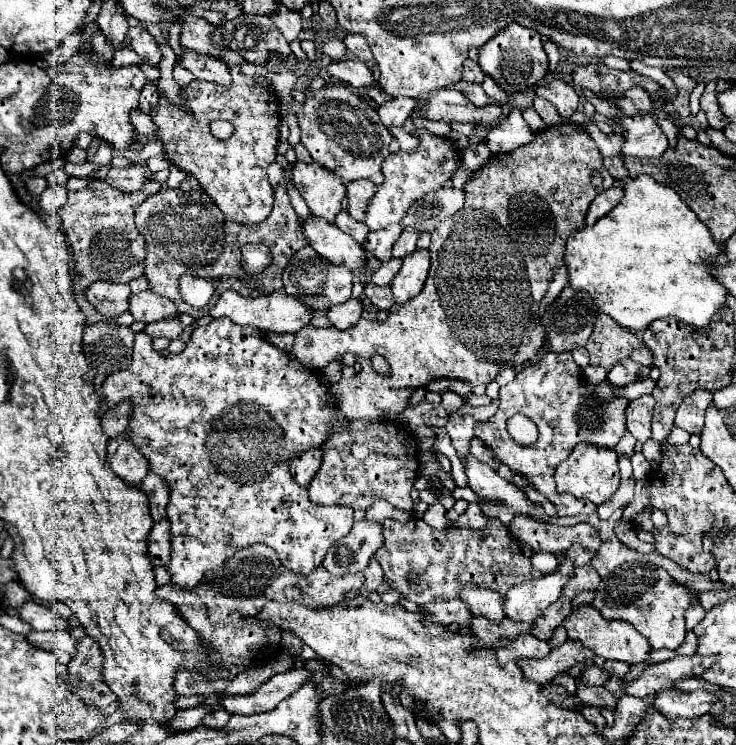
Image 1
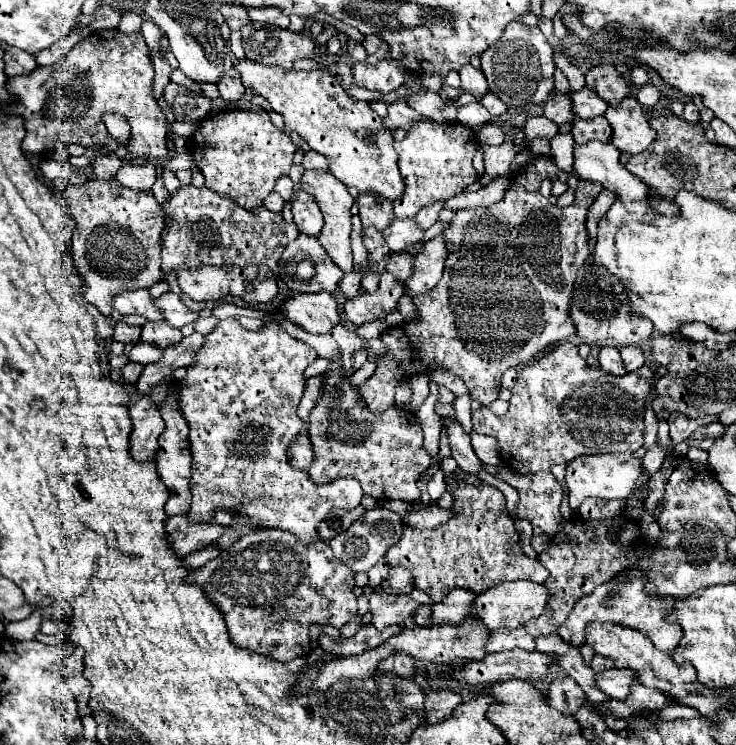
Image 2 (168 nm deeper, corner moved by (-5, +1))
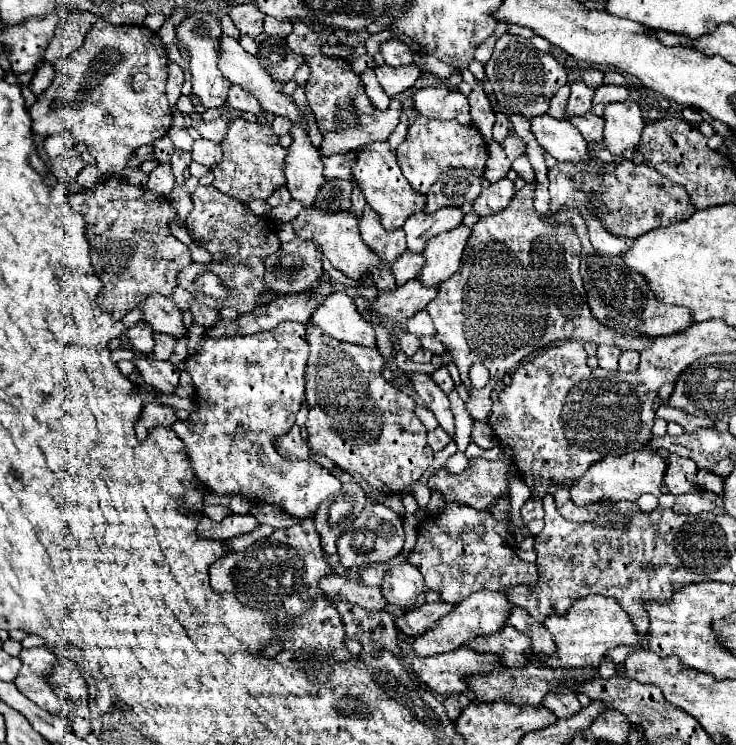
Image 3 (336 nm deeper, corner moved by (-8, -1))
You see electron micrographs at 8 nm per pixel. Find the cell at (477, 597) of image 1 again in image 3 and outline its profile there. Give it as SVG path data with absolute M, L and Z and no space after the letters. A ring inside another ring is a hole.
M425 603L421 607L415 607L411 609L409 613L401 615L401 617L395 617L395 625L401 633L413 637L413 635L419 635L423 631L427 631L427 627L431 627L435 621L439 621L441 617L445 617L447 613L451 613L453 605L449 603Z

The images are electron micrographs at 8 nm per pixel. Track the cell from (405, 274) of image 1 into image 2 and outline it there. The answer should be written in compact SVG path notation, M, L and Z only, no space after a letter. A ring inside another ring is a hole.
M438 235L432 241L428 241L424 249L414 257L414 271L406 279L406 295L416 297L418 293L434 289L434 285L442 277L444 259L446 259L444 237Z

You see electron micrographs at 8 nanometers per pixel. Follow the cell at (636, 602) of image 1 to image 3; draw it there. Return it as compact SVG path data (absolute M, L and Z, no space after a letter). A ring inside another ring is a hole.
M589 595L585 599L575 601L563 615L549 615L545 619L545 629L551 633L555 643L553 655L537 655L533 649L529 649L529 661L539 661L551 669L597 669L601 659L605 657L607 649L613 649L617 645L635 645L641 643L641 649L647 647L647 635L641 637L635 633L635 625L627 617L627 613L619 607L615 599L601 597L601 595Z

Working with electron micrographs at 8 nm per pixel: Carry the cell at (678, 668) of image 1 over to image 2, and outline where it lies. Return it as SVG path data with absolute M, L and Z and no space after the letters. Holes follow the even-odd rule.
M608 669L602 675L596 675L598 689L612 699L626 699L630 687L638 681L634 669Z

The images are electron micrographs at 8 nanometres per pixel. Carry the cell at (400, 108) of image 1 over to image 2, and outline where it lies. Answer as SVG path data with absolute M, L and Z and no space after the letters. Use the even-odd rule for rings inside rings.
M418 91L408 97L408 105L416 109L422 115L432 117L434 121L454 121L456 119L456 107L452 103L446 103L442 95L434 91Z

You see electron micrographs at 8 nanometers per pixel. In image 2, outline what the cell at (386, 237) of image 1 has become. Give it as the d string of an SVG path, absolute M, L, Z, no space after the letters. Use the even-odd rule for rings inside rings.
M396 219L390 227L382 231L386 245L392 251L404 251L410 243L416 243L424 237L424 231L418 229L414 219Z

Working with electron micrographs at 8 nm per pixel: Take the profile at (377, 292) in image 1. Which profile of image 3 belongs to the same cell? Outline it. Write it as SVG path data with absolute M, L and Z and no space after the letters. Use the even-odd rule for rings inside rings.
M419 311L415 313L409 321L407 321L407 331L417 335L417 337L423 337L423 335L435 335L435 327L433 327L433 321L429 319L427 311Z

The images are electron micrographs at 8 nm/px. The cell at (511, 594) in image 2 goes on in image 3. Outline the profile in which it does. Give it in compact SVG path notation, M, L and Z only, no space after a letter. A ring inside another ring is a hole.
M487 589L475 591L465 601L457 603L455 609L449 615L445 615L445 619L441 619L439 623L433 623L433 627L429 627L425 633L415 637L415 641L413 641L415 655L417 657L429 657L429 655L455 651L457 647L461 647L465 641L469 641L473 637L495 633L505 625L505 619L509 617L511 607L513 605L509 603L505 593L493 593L493 591L487 591Z

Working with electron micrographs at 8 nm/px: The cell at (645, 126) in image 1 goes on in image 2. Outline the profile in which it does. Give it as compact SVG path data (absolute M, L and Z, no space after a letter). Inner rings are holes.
M630 95L618 107L608 107L604 117L610 121L614 135L612 143L628 155L638 155L654 141L656 133L650 129L648 117L644 115L640 101Z

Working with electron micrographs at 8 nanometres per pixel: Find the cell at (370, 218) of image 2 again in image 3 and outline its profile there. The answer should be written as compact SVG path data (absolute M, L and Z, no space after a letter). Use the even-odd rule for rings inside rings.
M365 205L363 215L359 219L359 231L363 241L389 265L393 265L393 259L397 259L397 255L405 253L405 233L403 231L385 231L381 227L381 221L377 217L377 213Z

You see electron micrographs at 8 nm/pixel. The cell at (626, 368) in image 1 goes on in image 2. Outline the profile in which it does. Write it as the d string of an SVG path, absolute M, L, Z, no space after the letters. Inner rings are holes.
M604 347L604 349L600 351L600 355L598 355L598 361L600 361L602 369L604 369L606 373L610 373L610 375L622 377L622 375L628 373L626 367L624 367L624 363L622 363L620 351L618 351L616 347Z

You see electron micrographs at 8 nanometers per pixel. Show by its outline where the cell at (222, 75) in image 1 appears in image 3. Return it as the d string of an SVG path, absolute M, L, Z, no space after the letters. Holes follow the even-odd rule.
M231 85L229 89L229 95L227 95L227 103L233 107L233 109L239 109L239 111L249 111L249 113L255 113L255 115L265 115L267 111L257 103L257 99L253 95L249 95L247 91L243 91L241 87L237 85Z

